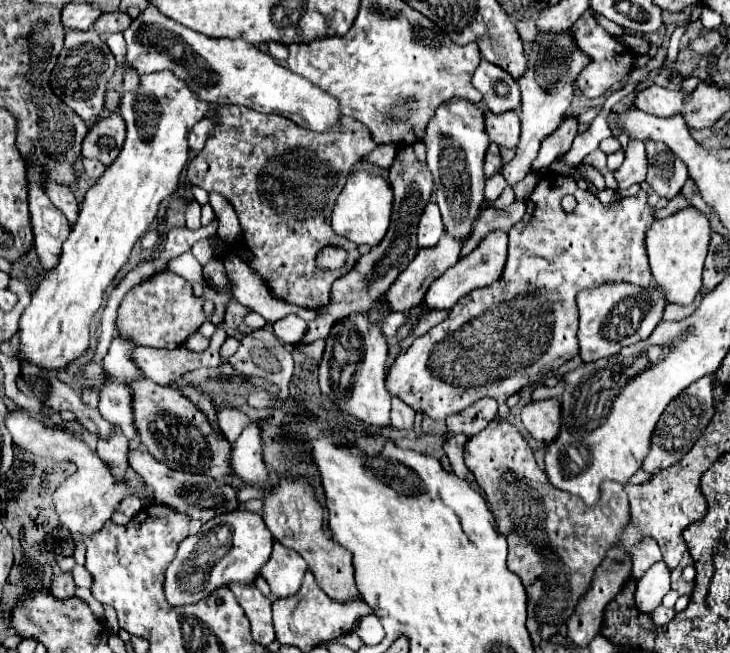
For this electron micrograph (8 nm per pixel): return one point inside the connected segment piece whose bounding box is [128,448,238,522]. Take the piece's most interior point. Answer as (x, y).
(200, 497)

